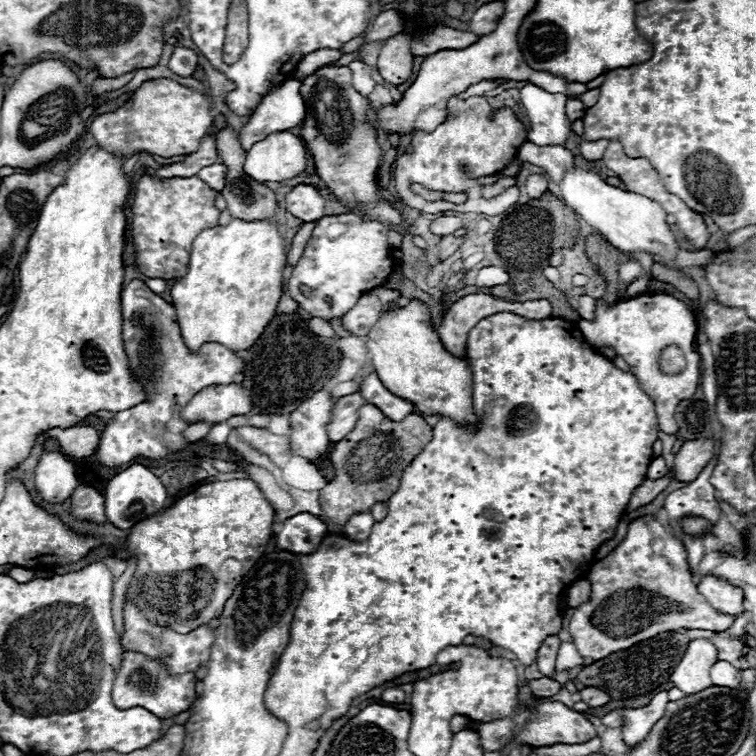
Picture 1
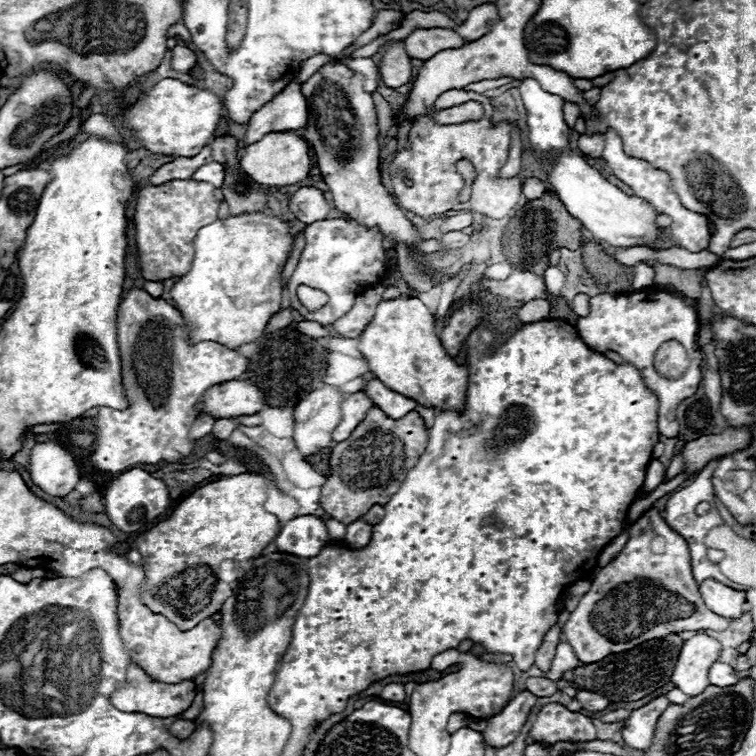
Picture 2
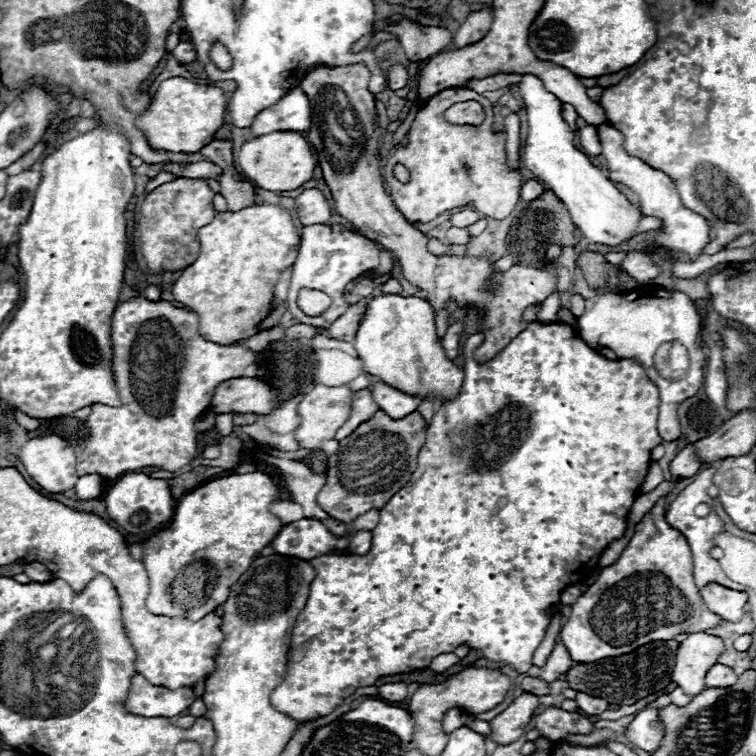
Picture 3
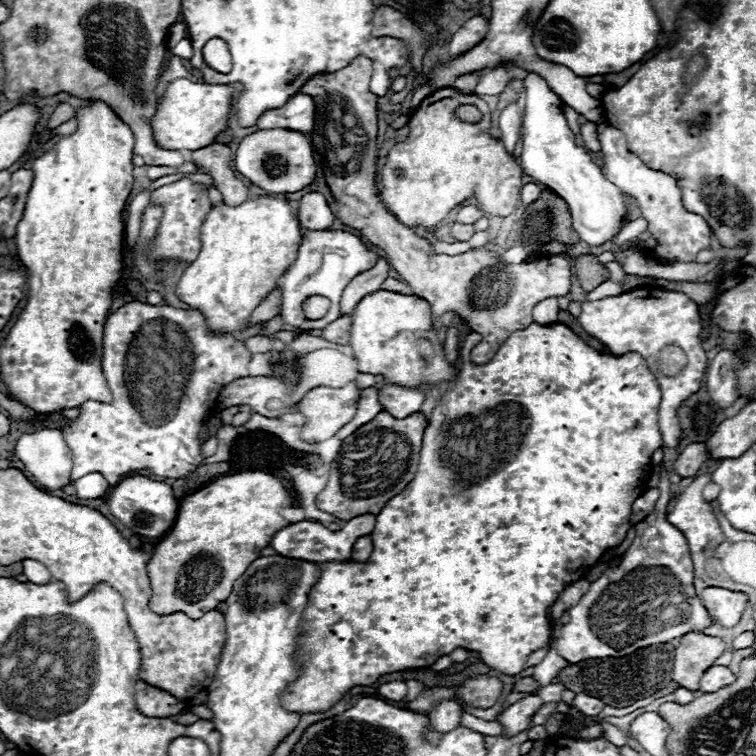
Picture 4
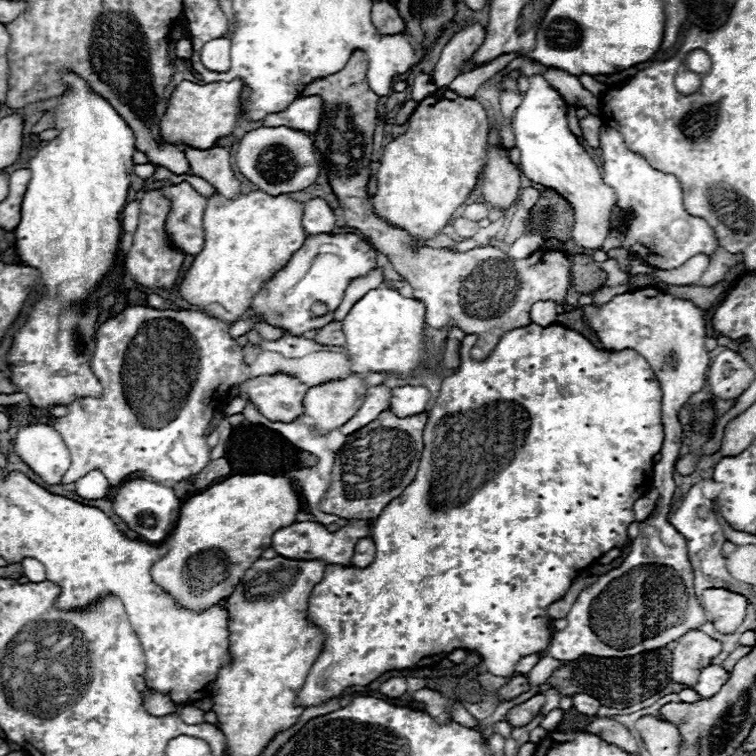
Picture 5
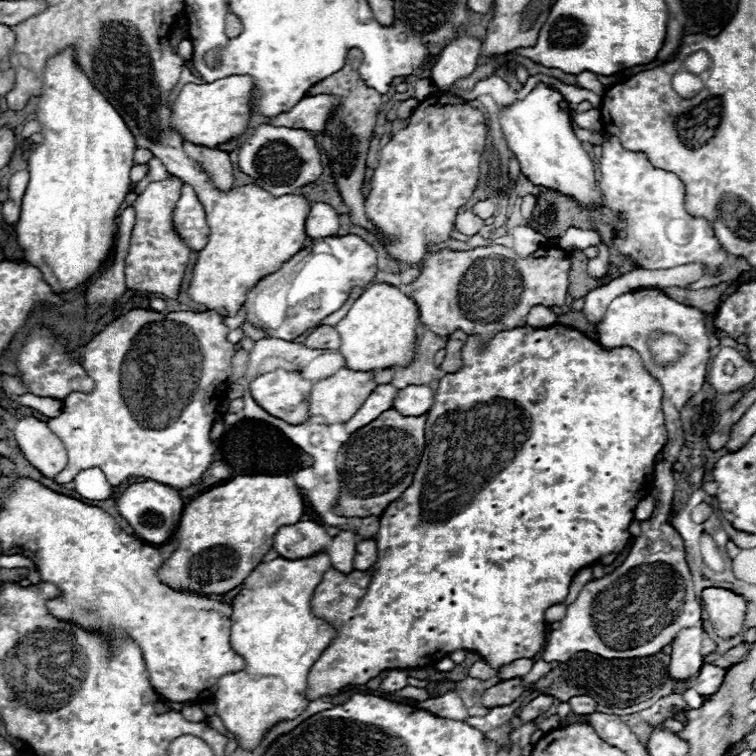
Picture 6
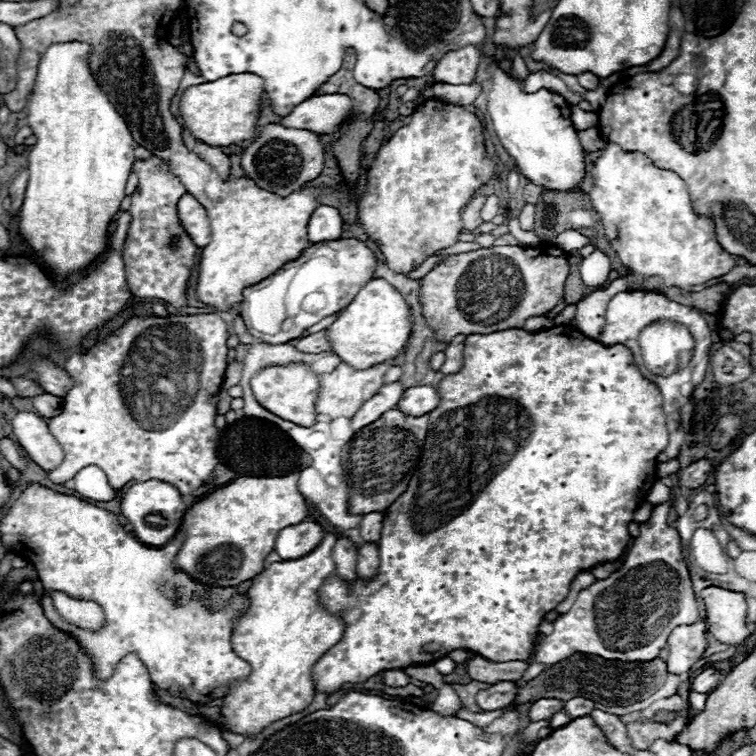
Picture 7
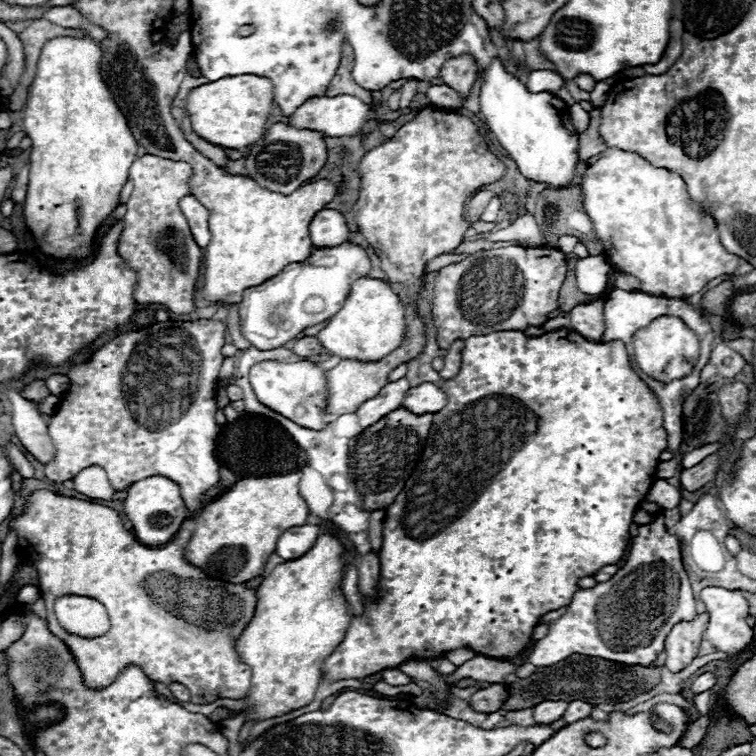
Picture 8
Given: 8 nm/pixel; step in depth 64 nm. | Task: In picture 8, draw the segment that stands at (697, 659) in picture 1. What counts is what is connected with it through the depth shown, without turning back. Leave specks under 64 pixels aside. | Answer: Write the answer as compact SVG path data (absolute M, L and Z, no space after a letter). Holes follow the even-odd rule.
M700 614L692 622L680 622L670 630L666 638L666 668L670 672L684 670L698 656L706 624L708 614Z

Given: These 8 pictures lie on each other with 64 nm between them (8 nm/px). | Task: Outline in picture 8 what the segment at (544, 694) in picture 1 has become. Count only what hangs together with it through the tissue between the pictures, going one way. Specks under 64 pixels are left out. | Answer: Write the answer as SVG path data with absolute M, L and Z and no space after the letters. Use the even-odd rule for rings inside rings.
M492 684L488 688L478 690L476 694L472 694L470 706L474 712L484 712L484 714L492 714L496 710L502 708L502 704L508 698L508 690L504 684Z

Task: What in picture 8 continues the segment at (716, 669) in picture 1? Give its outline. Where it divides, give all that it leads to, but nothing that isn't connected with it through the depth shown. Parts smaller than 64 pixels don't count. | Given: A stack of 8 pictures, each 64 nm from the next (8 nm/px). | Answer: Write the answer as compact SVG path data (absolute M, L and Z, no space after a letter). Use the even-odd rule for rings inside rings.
M706 672L706 674L698 676L698 678L692 682L692 692L696 692L696 694L706 692L706 690L710 690L714 684L716 684L716 676L714 676L712 672Z

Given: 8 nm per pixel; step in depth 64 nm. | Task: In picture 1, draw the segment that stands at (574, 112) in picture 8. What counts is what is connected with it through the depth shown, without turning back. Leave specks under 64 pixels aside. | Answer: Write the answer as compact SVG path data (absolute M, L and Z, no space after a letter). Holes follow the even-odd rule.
M606 140L582 142L582 144L580 144L580 154L589 161L602 160L606 148L608 148L608 142L606 142Z

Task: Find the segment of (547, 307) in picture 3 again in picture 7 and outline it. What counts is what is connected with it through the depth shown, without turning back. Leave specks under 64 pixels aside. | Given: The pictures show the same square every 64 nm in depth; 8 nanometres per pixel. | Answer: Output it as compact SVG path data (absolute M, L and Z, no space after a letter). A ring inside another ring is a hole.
M532 316L532 318L528 318L526 320L526 330L528 332L534 332L534 330L548 330L552 326L552 318L548 318L548 316Z

